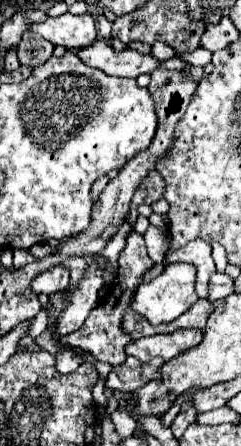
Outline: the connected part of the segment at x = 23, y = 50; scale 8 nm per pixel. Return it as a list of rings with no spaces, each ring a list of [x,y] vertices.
[[[29,30],[29,32],[25,32],[25,36],[21,38],[21,42],[17,46],[17,56],[19,56],[21,64],[35,68],[37,64],[43,64],[51,58],[53,48],[55,46],[49,44],[45,38],[41,38]]]

